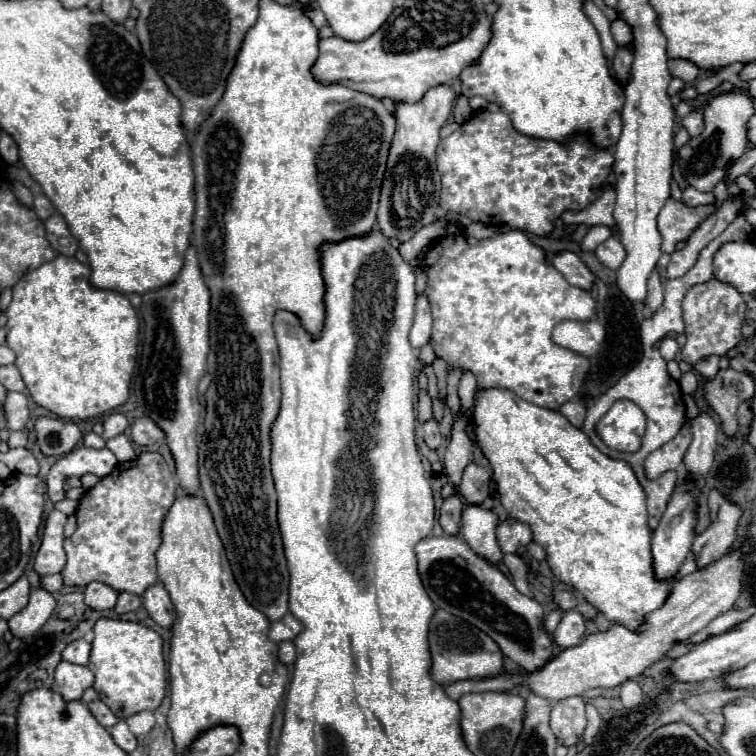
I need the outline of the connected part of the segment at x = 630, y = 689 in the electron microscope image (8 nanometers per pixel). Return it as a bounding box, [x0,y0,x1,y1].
[620,681,642,707]

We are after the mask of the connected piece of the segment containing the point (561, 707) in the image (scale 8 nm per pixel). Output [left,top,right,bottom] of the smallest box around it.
[550,697,586,747]

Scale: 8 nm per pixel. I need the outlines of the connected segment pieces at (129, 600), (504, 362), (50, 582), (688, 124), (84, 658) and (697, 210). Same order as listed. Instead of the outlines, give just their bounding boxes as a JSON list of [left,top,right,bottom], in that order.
[[114,593,142,615],[418,221,594,411],[40,575,64,595],[682,111,704,137],[62,639,90,665],[658,199,716,253]]

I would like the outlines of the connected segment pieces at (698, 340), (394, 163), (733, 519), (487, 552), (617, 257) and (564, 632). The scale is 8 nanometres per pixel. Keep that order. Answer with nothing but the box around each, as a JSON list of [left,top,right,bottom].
[[682,279,746,365],[378,85,458,243],[692,489,742,565],[460,505,502,563],[594,237,626,269],[554,609,586,647]]

